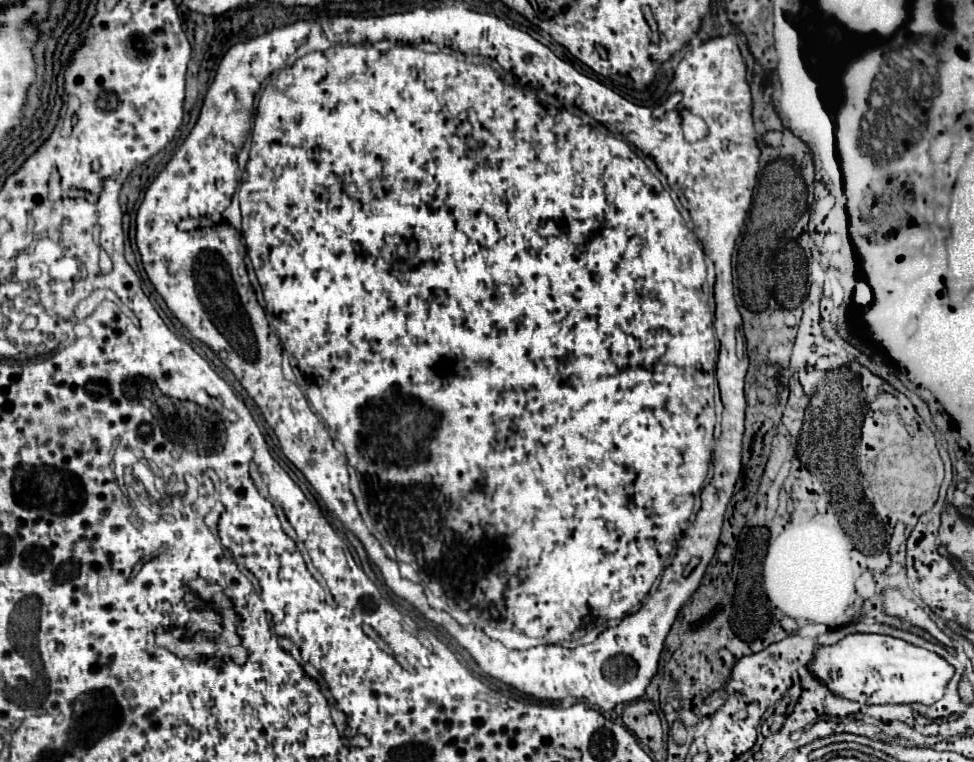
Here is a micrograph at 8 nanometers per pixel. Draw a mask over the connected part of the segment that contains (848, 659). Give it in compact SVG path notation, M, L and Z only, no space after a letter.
M853 632L847 634L843 640L831 646L821 646L813 654L813 660L807 664L809 672L821 680L835 696L845 696L847 700L859 704L933 704L941 700L947 692L947 684L955 674L955 668L939 654L929 652L921 646L909 644L901 638L885 636L885 634L863 634Z

